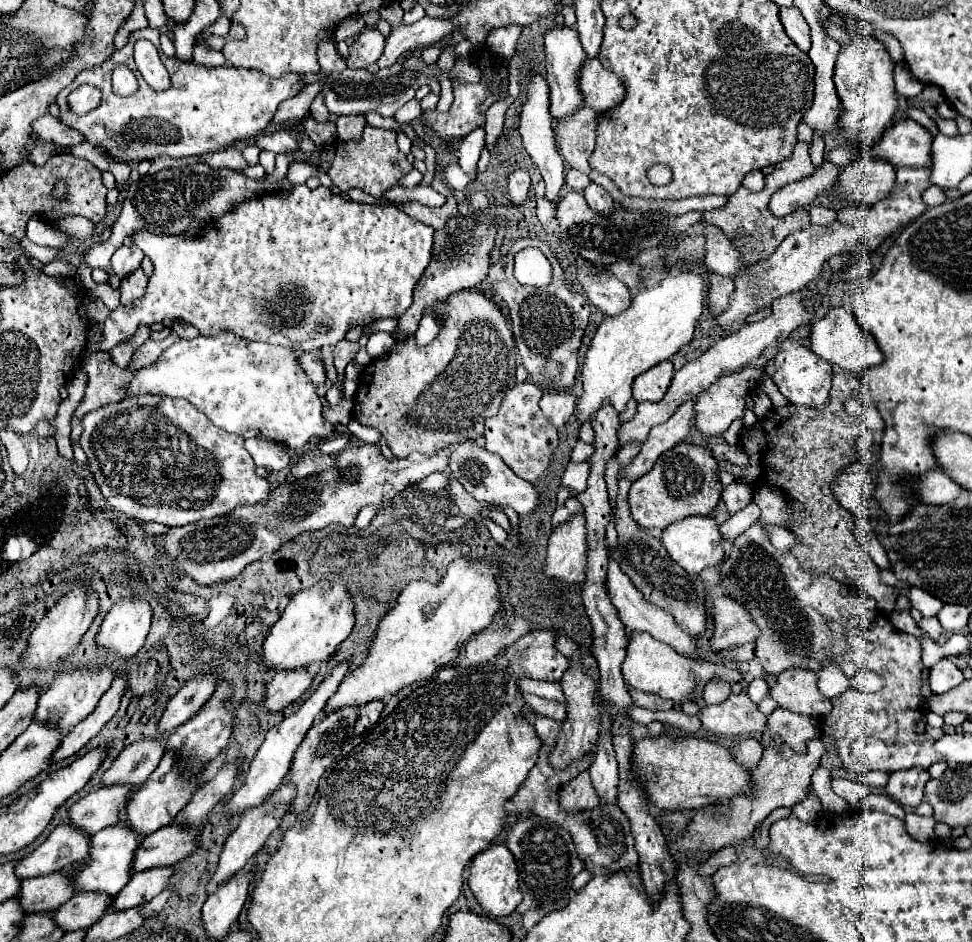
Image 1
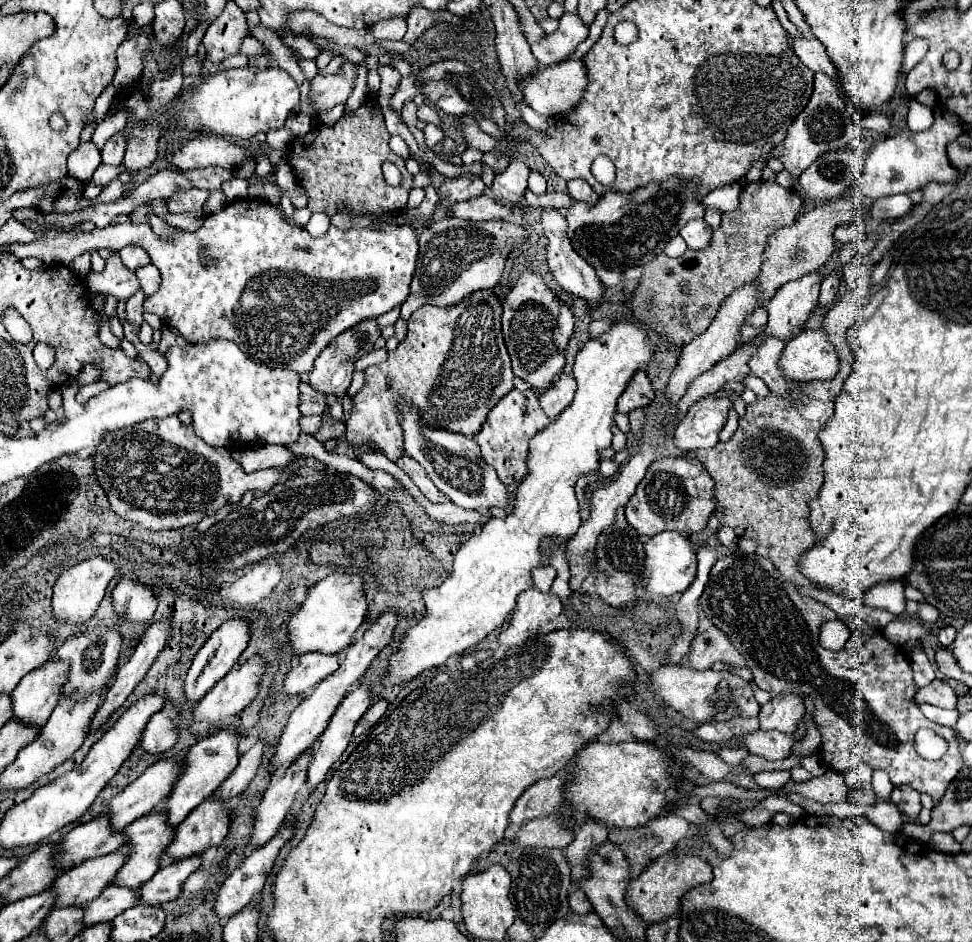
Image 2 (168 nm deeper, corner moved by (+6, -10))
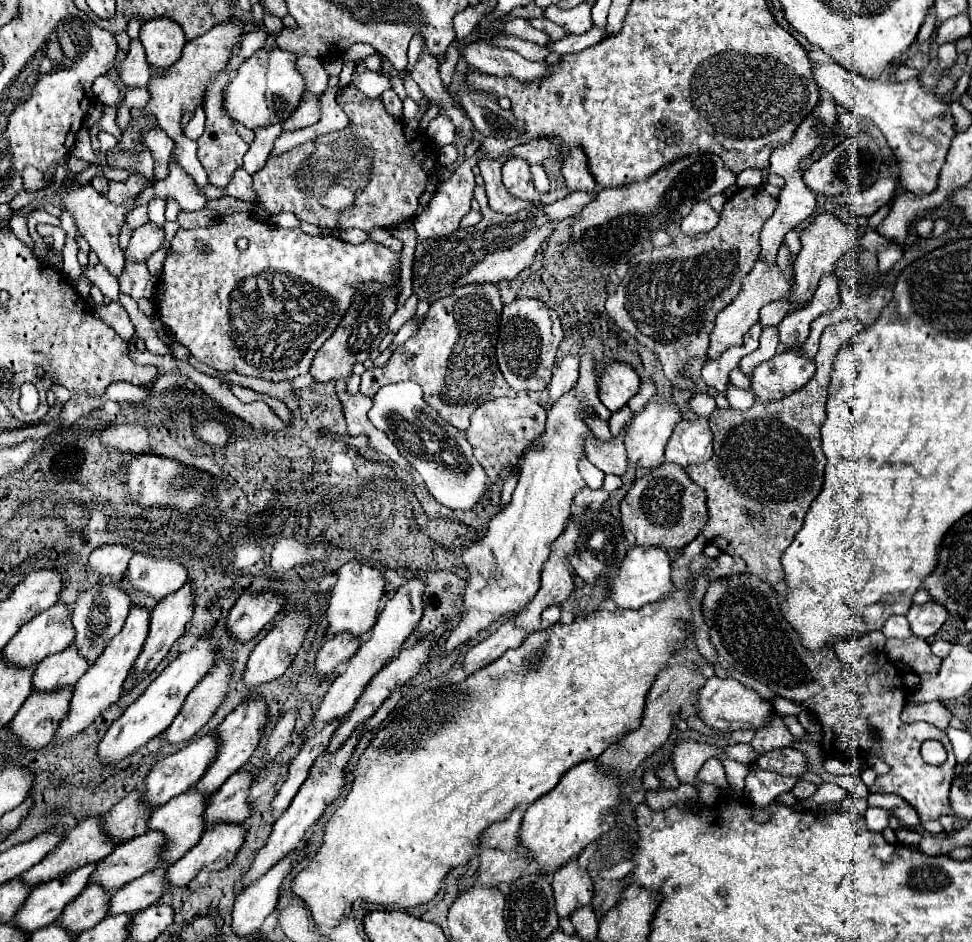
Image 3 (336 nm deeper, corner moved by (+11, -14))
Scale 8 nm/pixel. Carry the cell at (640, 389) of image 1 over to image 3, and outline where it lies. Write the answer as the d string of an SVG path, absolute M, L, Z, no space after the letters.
M605 364L603 372L597 378L597 390L601 402L609 408L609 412L617 412L623 408L629 398L633 398L639 390L639 376L629 364Z

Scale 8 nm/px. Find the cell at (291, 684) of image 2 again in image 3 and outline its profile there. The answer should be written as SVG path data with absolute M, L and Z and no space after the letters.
M335 636L325 640L325 644L321 646L319 654L317 654L317 662L315 668L321 676L329 676L333 674L343 662L347 662L359 648L359 638L357 636Z

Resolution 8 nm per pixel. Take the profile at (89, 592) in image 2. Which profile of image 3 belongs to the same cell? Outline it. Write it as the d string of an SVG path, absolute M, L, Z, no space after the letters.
M103 544L95 548L89 556L89 570L99 576L111 576L111 578L121 578L127 570L127 564L131 556L135 554L133 548L123 546L123 544Z

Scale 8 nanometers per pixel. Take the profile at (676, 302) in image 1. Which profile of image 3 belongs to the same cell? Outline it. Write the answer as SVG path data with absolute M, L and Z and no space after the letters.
M573 390L551 406L547 428L541 436L541 448L523 456L519 482L511 502L491 518L487 536L463 552L463 560L467 560L469 570L463 600L465 610L461 622L451 630L451 636L443 646L443 654L489 628L501 614L523 610L539 590L539 576L545 560L549 558L551 542L555 542L563 532L575 494L585 488L577 462L585 456L583 446L593 434L579 412L593 414L593 410L583 404Z

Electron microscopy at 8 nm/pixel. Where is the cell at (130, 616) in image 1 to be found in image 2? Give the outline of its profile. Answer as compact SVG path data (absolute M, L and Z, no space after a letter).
M128 572L112 590L112 608L118 618L126 618L130 624L146 624L156 610L154 594L142 586L132 572Z

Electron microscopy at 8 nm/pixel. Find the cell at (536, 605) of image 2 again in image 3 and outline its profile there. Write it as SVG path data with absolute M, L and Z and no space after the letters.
M507 620L507 622L503 622L503 626L497 632L493 632L489 638L485 638L477 646L473 646L467 652L467 656L463 658L461 666L467 674L473 674L481 666L487 666L493 660L497 660L499 656L503 656L507 650L517 648L525 638L527 638L527 632L519 630L517 626L513 626L513 622Z

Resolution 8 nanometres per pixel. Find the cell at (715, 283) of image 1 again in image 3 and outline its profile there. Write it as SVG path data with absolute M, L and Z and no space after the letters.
M763 186L759 188L741 188L729 200L725 202L725 208L719 216L719 224L707 232L705 236L685 236L681 232L681 222L667 224L665 232L671 236L671 244L663 248L649 248L633 260L629 260L629 272L627 278L621 280L617 292L607 298L605 310L607 314L617 322L619 328L635 336L643 346L647 346L651 352L655 352L663 364L665 376L675 388L693 390L693 384L685 382L685 364L693 358L705 360L707 348L709 348L709 334L715 324L717 312L721 312L727 304L733 302L733 298L741 290L741 280L751 272L757 256L759 256L759 232L765 224L765 220L775 212L777 200L765 192Z

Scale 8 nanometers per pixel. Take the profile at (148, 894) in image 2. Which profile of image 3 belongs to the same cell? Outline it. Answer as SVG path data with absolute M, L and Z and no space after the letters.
M219 824L217 828L207 828L199 844L169 866L167 870L169 882L173 886L183 888L201 870L213 872L229 866L237 856L243 840L245 840L243 824Z

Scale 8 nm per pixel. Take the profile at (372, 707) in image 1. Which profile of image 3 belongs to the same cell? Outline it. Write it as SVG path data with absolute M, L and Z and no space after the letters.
M397 692L397 694L393 694L391 698L387 698L385 702L383 702L383 706L369 718L369 722L365 724L365 730L373 730L373 728L377 728L391 712L393 712L393 708L397 706L397 702L401 700L401 692Z

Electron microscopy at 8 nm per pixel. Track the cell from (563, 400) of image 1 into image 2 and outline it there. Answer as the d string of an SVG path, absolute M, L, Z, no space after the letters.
M560 374L556 378L556 382L540 394L540 408L544 410L544 414L550 418L550 420L556 420L558 414L570 406L572 402L572 396L576 392L576 380L574 376L570 374Z

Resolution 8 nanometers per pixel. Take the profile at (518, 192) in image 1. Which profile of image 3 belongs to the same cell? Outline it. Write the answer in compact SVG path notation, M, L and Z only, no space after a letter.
M509 158L503 164L503 184L505 188L521 200L543 200L543 194L535 190L531 180L529 162L521 158Z

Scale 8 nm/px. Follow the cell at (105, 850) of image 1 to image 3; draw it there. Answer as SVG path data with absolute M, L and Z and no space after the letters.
M189 788L187 792L171 798L167 804L159 806L157 812L151 814L149 830L161 830L167 838L167 844L161 852L161 858L165 862L173 864L197 844L205 830L205 820L201 820L205 804L209 804L209 798L197 796L197 792Z

